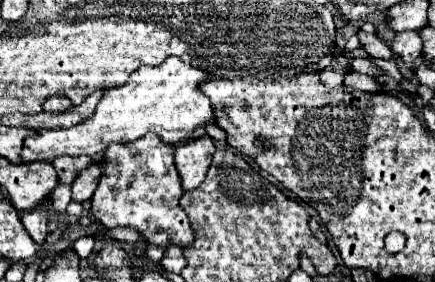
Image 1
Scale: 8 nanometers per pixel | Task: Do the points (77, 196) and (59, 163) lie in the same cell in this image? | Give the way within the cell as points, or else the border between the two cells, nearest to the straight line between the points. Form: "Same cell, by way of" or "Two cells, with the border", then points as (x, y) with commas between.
Two cells, with the border (71, 185), (72, 182), (74, 182), (74, 180), (76, 180), (76, 178), (80, 175), (80, 172), (87, 170), (96, 160)

